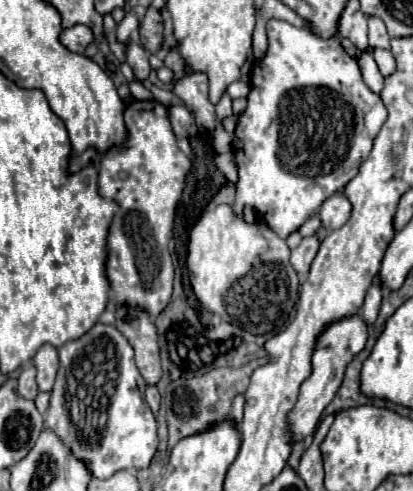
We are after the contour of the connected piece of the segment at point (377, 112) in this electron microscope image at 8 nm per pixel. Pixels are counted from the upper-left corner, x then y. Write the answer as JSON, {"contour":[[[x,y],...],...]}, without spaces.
{"contour":[[[271,18],[267,22],[267,38],[269,38],[269,50],[267,54],[257,60],[253,64],[253,70],[251,70],[251,92],[247,96],[247,108],[245,112],[239,116],[239,122],[237,122],[237,128],[235,128],[235,134],[239,138],[237,146],[235,146],[235,162],[237,162],[237,168],[239,168],[239,182],[237,182],[237,198],[235,198],[235,212],[241,214],[243,206],[249,204],[253,206],[261,220],[267,222],[267,226],[271,230],[275,230],[281,238],[287,238],[291,232],[299,230],[299,226],[311,218],[313,214],[317,214],[319,206],[329,198],[333,196],[337,190],[343,190],[347,186],[347,182],[357,174],[361,162],[369,156],[371,152],[371,146],[373,146],[373,138],[377,136],[377,132],[381,130],[383,122],[387,120],[387,108],[381,100],[379,94],[375,94],[363,80],[363,74],[359,70],[359,64],[355,58],[351,58],[343,46],[341,46],[341,38],[339,36],[333,36],[333,38],[319,38],[315,36],[311,30],[307,28],[295,28],[293,24],[285,22],[285,20],[277,20],[277,18]]]}

